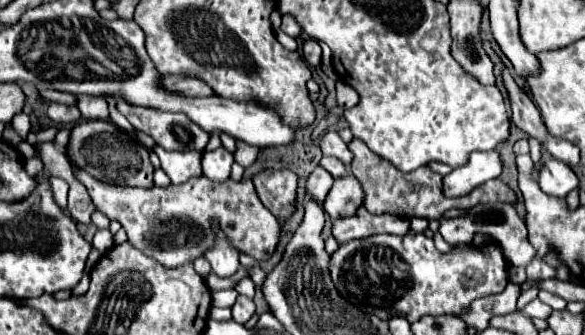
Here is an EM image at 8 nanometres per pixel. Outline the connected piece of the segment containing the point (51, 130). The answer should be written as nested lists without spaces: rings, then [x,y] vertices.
[[[53,125],[42,131],[31,131],[26,138],[26,141],[32,145],[36,144],[37,142],[53,141],[60,128],[61,126]]]

